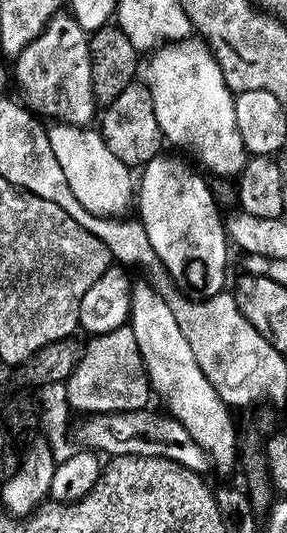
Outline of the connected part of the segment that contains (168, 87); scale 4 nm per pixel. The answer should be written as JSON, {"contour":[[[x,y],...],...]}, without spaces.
{"contour":[[[160,56],[150,64],[148,87],[156,106],[156,122],[160,122],[160,130],[169,143],[171,140],[176,147],[191,152],[218,176],[242,175],[248,153],[236,126],[236,96],[224,82],[213,56]]]}

